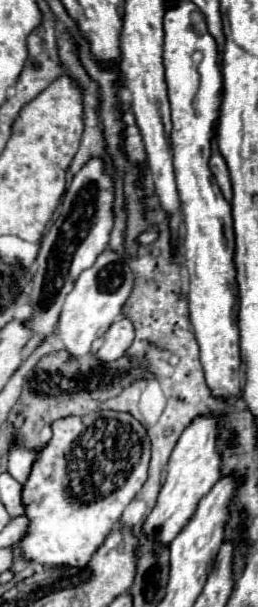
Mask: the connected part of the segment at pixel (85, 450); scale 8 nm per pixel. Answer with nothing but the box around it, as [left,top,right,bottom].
[19,410,151,568]

